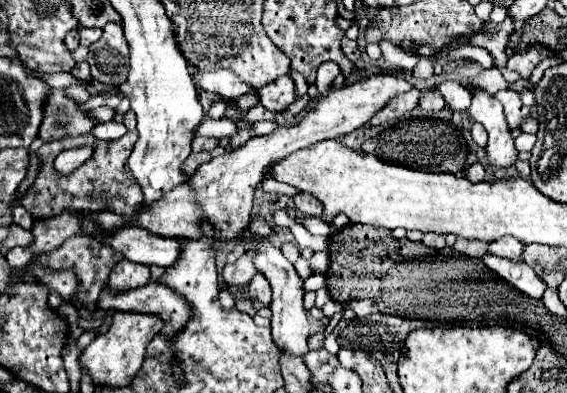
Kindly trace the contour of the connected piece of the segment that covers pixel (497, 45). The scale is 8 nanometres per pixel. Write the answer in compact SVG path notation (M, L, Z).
M507 17L503 23L495 25L495 23L487 23L485 25L485 31L483 33L477 33L475 37L471 37L471 45L479 45L479 47L485 47L491 57L493 57L493 65L501 71L504 79L507 79L509 83L518 81L521 76L513 71L508 71L505 67L507 55L505 55L505 47L507 47L507 41L509 41L509 35L513 33L515 29L515 23L511 21L511 17Z

